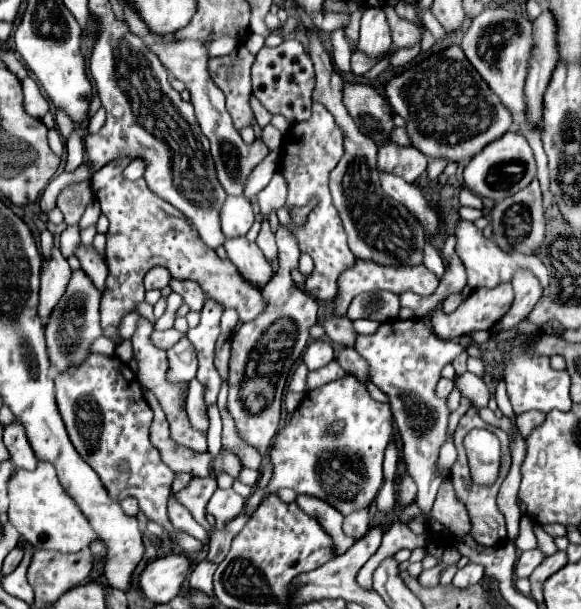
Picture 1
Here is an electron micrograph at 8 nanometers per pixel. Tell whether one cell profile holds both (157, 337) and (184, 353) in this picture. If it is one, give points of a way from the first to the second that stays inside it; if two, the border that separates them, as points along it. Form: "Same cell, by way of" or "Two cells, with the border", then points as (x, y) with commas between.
Two cells, with the border (166, 350), (172, 348), (184, 336)

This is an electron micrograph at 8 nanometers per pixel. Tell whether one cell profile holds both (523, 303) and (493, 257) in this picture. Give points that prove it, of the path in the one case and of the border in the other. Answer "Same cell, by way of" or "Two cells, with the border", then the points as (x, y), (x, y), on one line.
Two cells, with the border (511, 282), (514, 278), (514, 275), (519, 270), (528, 270), (531, 271), (531, 273), (533, 273), (535, 277), (537, 277), (543, 289)

